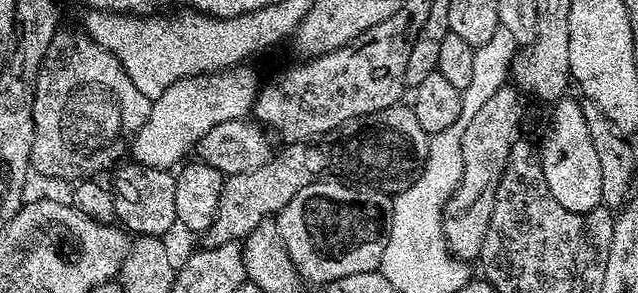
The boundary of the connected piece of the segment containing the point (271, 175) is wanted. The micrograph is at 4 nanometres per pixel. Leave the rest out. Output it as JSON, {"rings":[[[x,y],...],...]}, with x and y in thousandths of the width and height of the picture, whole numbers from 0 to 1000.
{"rings":[[[467,485],[445,495],[442,519],[423,529],[422,549],[406,580],[368,594],[354,611],[340,737],[326,792],[320,795],[323,846],[342,846],[351,833],[382,823],[403,771],[418,747],[433,741],[475,648],[511,597],[516,573],[516,519],[503,485]]]}

